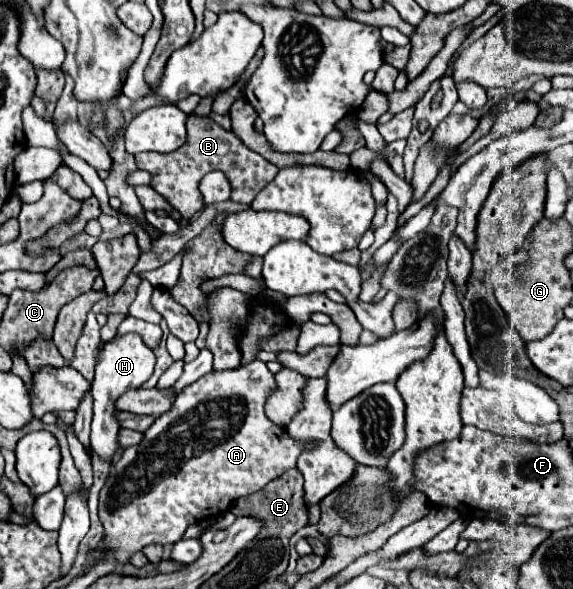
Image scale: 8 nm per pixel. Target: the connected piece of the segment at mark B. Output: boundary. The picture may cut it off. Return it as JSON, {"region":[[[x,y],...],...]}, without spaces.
{"region":[[[189,116],[187,120],[187,142],[179,150],[171,154],[141,152],[135,156],[135,164],[139,170],[151,174],[151,188],[159,192],[183,218],[191,218],[201,210],[199,180],[211,170],[221,170],[227,176],[231,184],[231,200],[241,204],[251,204],[257,192],[261,192],[261,188],[265,188],[265,184],[269,184],[279,172],[277,166],[249,150],[233,132],[225,132],[211,118],[195,116]]]}

